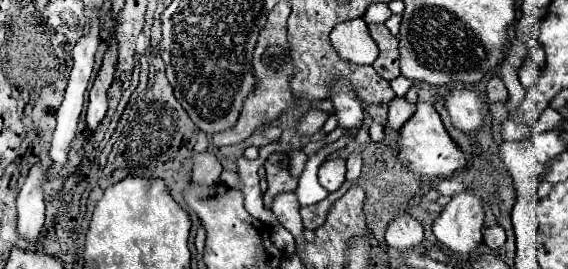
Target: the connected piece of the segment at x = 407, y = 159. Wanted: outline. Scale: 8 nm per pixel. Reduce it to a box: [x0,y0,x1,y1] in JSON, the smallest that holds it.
[399,103,472,177]

